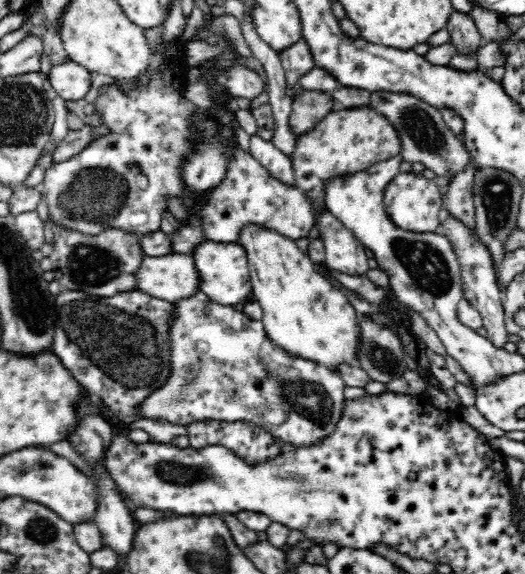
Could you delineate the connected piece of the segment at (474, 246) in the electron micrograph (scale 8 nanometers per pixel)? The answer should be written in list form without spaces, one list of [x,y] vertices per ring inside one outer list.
[[[449,214],[440,227],[441,234],[448,237],[450,244],[460,263],[460,279],[463,287],[463,297],[472,303],[472,306],[480,311],[483,327],[486,328],[485,338],[490,340],[496,348],[504,348],[508,344],[506,323],[504,323],[503,294],[499,290],[498,279],[495,275],[496,268],[490,251],[476,235],[474,229],[468,228],[461,220]]]

